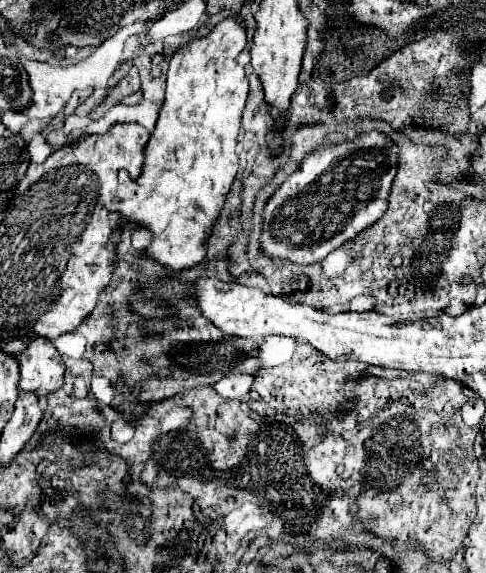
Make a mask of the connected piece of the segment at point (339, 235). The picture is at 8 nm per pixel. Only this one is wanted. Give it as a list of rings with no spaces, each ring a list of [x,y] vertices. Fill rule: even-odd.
[[[376,130],[306,154],[298,170],[276,188],[264,206],[260,250],[274,260],[314,264],[356,238],[386,212],[398,156],[398,144],[388,134]]]

